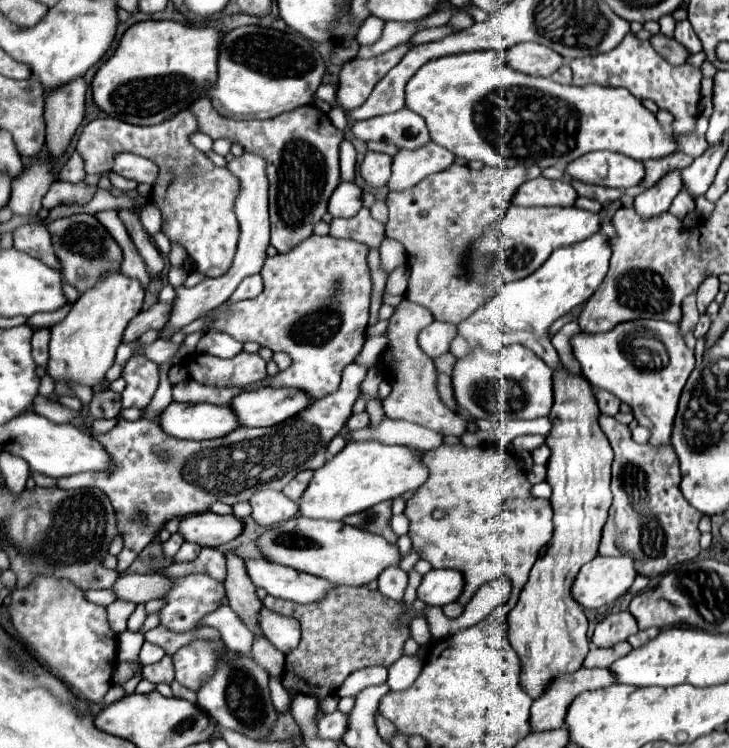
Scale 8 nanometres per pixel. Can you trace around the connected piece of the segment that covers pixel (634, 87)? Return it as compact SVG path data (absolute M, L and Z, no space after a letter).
M627 34L623 42L605 54L585 56L571 62L573 70L573 84L585 86L585 84L601 84L601 86L621 86L627 88L635 98L653 100L659 108L669 110L675 116L673 130L675 134L693 132L693 126L697 122L697 104L699 104L699 88L701 88L701 70L693 68L691 64L673 66L667 60L663 60L649 42L639 42L633 34Z

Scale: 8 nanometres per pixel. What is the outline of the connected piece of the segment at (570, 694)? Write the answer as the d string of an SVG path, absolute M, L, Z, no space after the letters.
M581 668L573 674L563 674L555 678L553 682L549 682L543 696L539 696L531 706L531 732L561 728L567 706L577 694L585 690L605 688L609 684L613 684L613 678L607 668Z

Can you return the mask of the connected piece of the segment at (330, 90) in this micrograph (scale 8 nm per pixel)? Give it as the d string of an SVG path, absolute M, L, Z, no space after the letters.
M321 84L315 93L315 98L329 102L331 106L336 105L337 87L331 84Z

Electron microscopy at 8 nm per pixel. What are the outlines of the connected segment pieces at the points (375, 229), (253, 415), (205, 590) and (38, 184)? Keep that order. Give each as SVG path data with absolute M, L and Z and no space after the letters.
M363 206L353 218L333 218L331 236L351 238L373 250L373 248L379 248L385 238L385 224L375 222L369 208Z
M263 388L257 392L243 392L235 396L229 406L237 416L239 426L275 426L299 410L307 408L309 398L299 390Z
M191 574L187 578L173 578L175 588L165 596L167 604L161 608L161 624L173 632L185 632L199 626L199 620L219 608L219 600L225 596L221 582L207 578L205 574Z
M37 160L31 168L25 168L19 178L11 182L11 198L7 208L17 216L39 218L41 200L53 182L51 160Z

